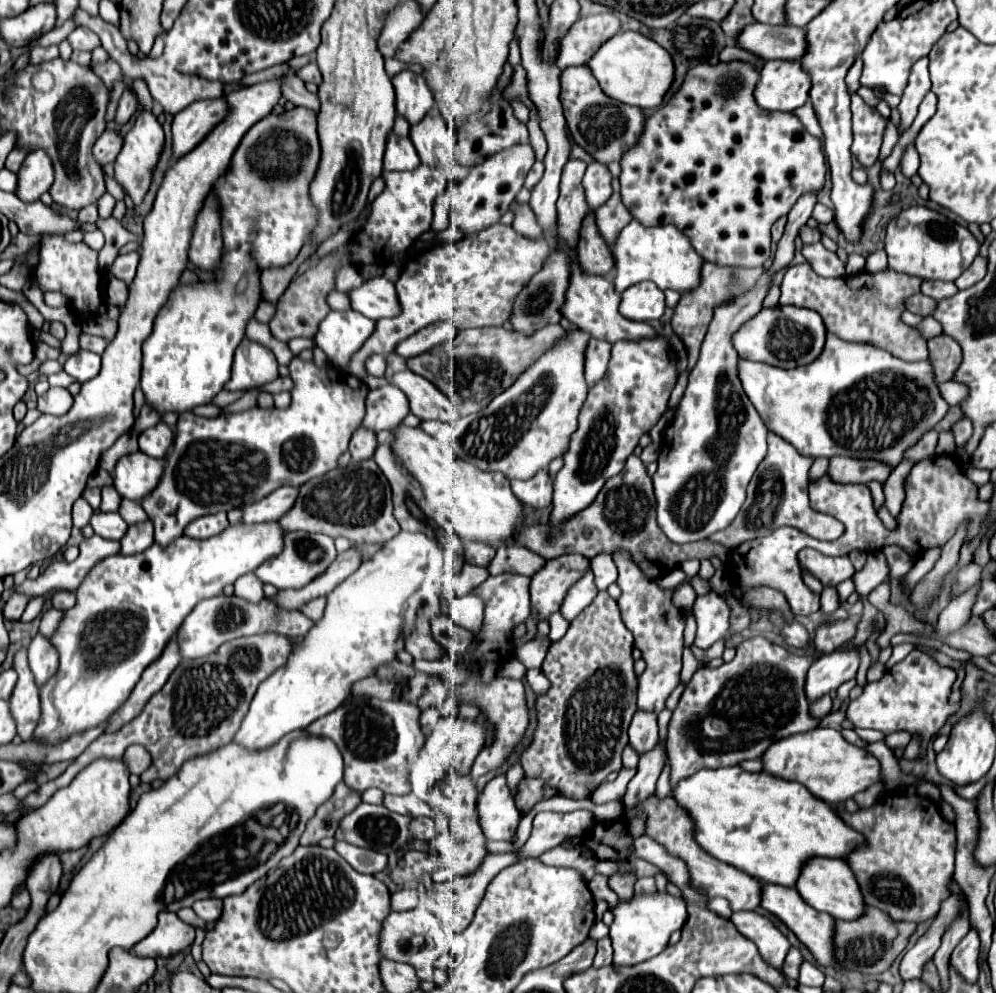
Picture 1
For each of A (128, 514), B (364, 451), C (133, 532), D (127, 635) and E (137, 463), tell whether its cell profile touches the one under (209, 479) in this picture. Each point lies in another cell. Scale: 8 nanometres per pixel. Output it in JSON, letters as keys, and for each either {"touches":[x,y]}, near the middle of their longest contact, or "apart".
{"A":{"touches":[143,510]},"B":{"touches":[351,436]},"C":{"touches":[152,528]},"D":{"touches":[169,542]},"E":{"touches":[156,483]}}

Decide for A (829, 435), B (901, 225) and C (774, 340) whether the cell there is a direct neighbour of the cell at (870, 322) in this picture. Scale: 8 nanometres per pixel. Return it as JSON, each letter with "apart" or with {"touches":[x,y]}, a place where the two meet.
{"A":{"touches":[878,346]},"B":{"touches":[906,273]},"C":{"touches":[807,309]}}

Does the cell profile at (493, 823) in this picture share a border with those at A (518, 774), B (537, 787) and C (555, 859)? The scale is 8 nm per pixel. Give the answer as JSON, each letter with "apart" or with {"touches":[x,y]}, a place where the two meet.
{"A":{"touches":[508,787]},"B":{"touches":[517,807]},"C":"apart"}

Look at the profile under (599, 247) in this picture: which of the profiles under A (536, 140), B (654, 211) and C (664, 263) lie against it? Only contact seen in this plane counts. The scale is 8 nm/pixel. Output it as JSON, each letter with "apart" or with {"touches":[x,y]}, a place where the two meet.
{"A":"apart","B":"apart","C":{"touches":[613,259]}}

